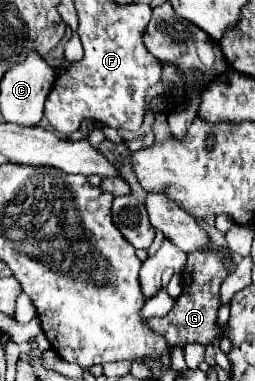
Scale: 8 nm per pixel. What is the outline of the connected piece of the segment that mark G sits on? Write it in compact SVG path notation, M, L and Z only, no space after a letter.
M195 251L195 255L189 255L187 265L181 271L181 283L185 285L183 293L175 299L175 305L167 315L149 319L147 321L149 327L155 333L161 333L169 343L183 343L183 347L187 343L209 345L209 343L225 337L227 327L217 325L217 311L221 307L219 287L221 287L223 279L229 275L229 271L227 271L227 267L223 267L221 261L223 259L219 259L219 255L215 255L215 251Z

